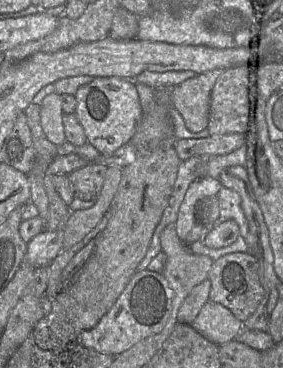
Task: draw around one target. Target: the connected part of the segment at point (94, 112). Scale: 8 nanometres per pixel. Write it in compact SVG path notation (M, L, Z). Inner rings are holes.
M96 77L91 82L80 86L74 96L77 102L75 115L84 129L87 141L102 156L114 155L131 141L144 114L134 81L118 77Z

